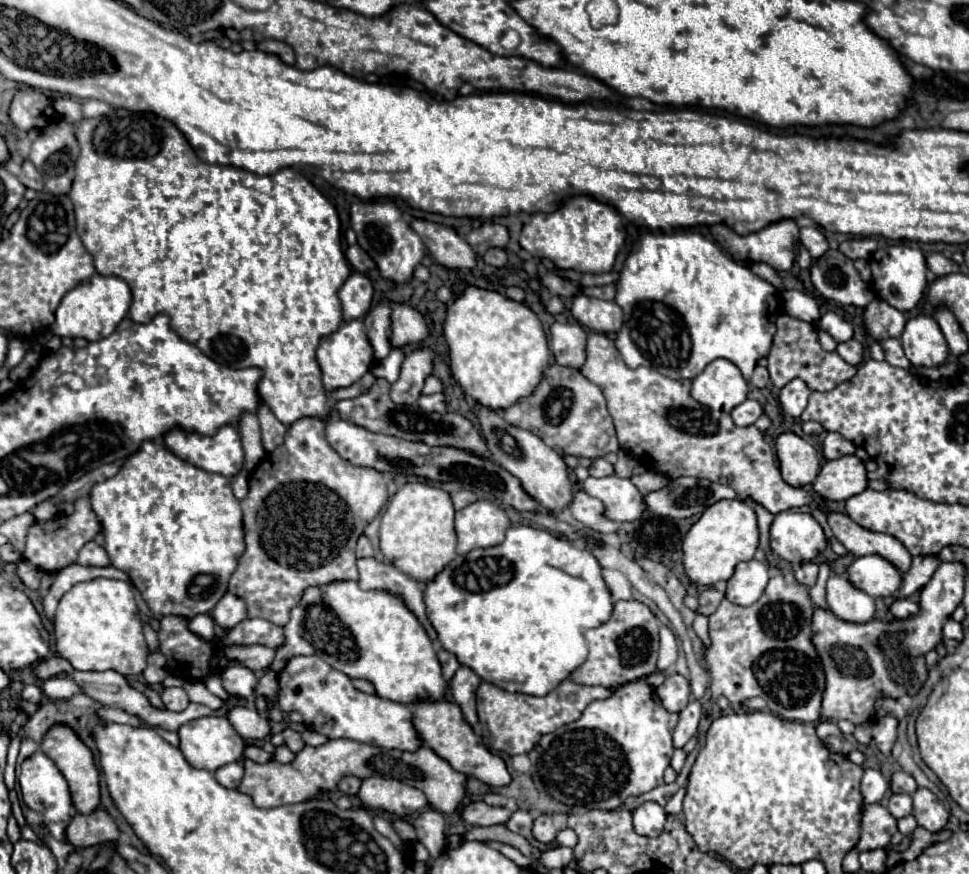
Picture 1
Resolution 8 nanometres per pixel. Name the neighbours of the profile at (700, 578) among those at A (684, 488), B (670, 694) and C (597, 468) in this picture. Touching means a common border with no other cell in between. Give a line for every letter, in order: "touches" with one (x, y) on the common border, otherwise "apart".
A: touches (715, 502)
B: apart
C: apart

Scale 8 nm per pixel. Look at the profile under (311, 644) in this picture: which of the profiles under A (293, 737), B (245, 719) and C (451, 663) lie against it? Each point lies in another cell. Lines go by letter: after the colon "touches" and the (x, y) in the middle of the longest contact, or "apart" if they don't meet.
A: apart
B: apart
C: touches (440, 664)

